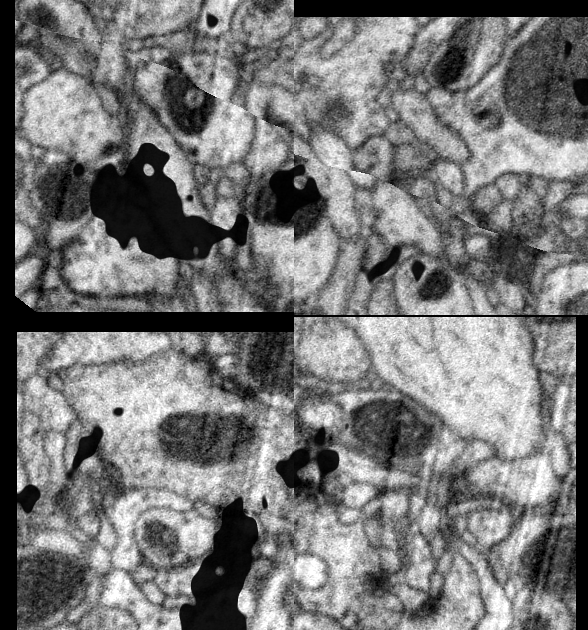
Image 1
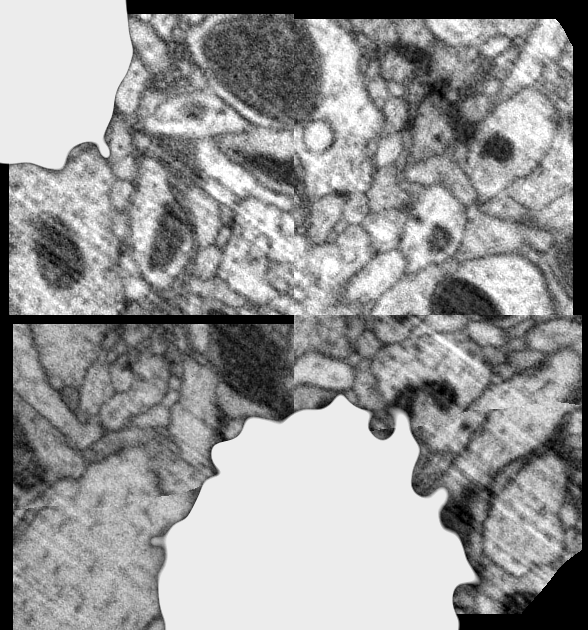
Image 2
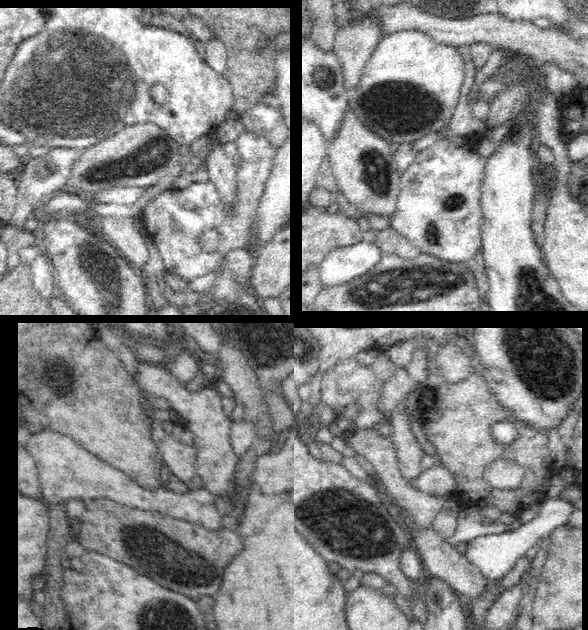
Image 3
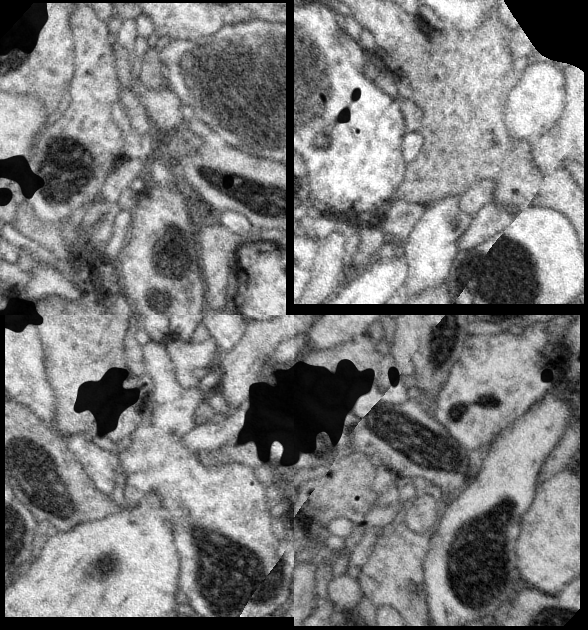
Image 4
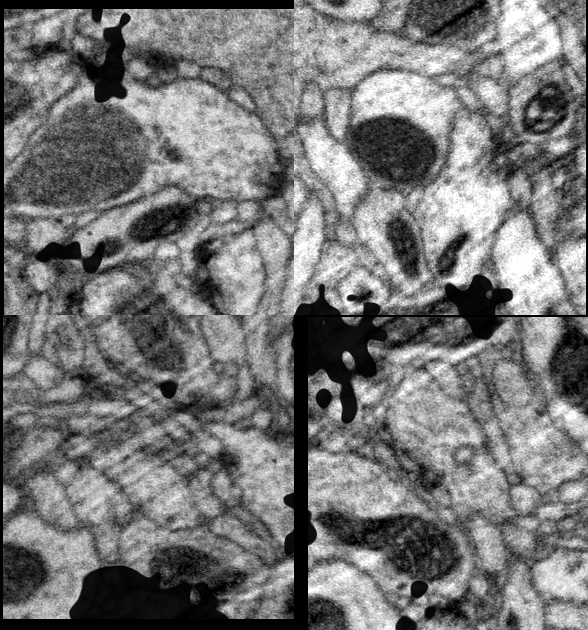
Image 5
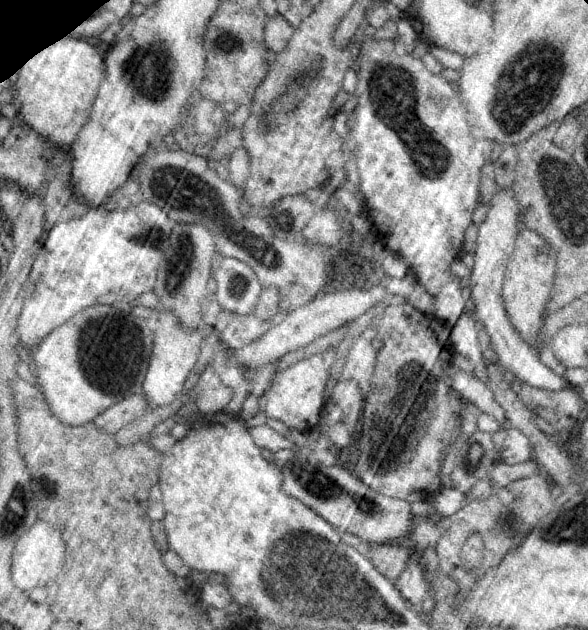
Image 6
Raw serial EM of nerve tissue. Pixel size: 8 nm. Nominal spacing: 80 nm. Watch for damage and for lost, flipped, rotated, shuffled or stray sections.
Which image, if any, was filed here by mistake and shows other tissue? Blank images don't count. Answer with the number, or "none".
none

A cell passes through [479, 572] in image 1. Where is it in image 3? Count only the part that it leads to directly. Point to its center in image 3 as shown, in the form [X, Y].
[341, 265]

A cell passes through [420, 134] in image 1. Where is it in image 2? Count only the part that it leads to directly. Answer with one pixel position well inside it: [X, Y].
[325, 212]

